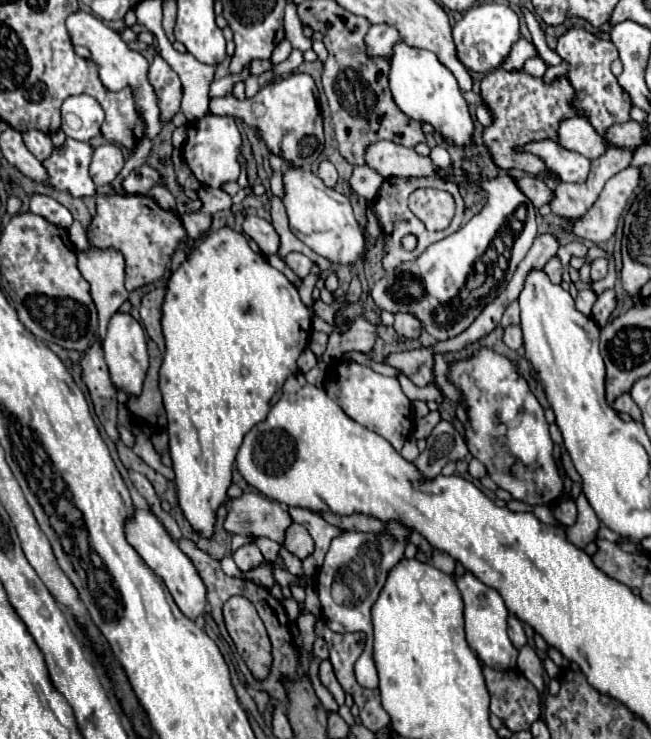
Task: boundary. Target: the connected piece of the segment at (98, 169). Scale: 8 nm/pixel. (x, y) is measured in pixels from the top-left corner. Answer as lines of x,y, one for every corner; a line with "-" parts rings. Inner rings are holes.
103,143
93,151
93,161
89,169
91,179
95,181
95,185
113,183
115,177
121,173
123,163
125,159
123,159
121,147
115,143

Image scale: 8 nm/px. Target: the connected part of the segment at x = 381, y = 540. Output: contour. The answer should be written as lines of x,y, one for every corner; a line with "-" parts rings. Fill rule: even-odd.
399,519
385,521
385,529
379,533
363,531
343,531
331,541
331,547
325,555
325,563
317,575
319,599
323,605
323,619
331,631
337,633
355,633
361,631
367,635
367,645
361,657
355,663
357,683
365,689
377,689
379,677
373,661
373,625
371,625
371,605
377,601
381,585
389,569
403,559
407,539
411,529

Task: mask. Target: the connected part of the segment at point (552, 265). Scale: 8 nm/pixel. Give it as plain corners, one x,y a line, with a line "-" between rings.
553,257
545,267
543,267
543,271
547,273
547,277
551,279
551,283
561,283
561,271
563,271
563,267
561,267
561,263
559,263
559,259
557,257

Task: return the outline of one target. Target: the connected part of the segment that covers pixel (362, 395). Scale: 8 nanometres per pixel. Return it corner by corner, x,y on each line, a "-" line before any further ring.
341,361
333,371
331,371
331,381
327,383
327,395
359,425
367,427
369,431
381,435
387,439
395,451
401,451
403,443
407,441
411,429
413,429
413,419
411,419
411,401
405,397
405,393
399,387
397,377
385,377
375,373
371,367
351,363
351,361

